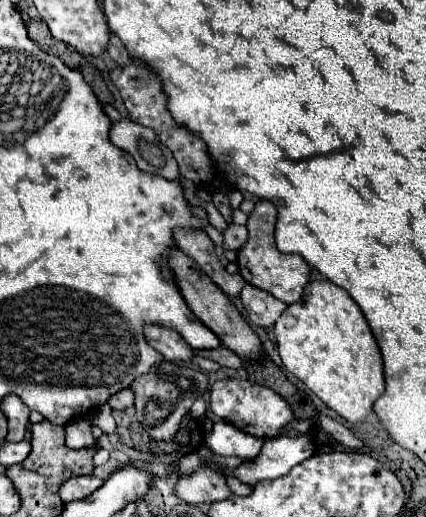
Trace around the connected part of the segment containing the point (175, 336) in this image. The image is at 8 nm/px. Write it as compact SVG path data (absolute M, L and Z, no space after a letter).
M144 324L144 338L168 362L190 362L192 358L192 348L182 340L178 332L170 328L158 324Z

